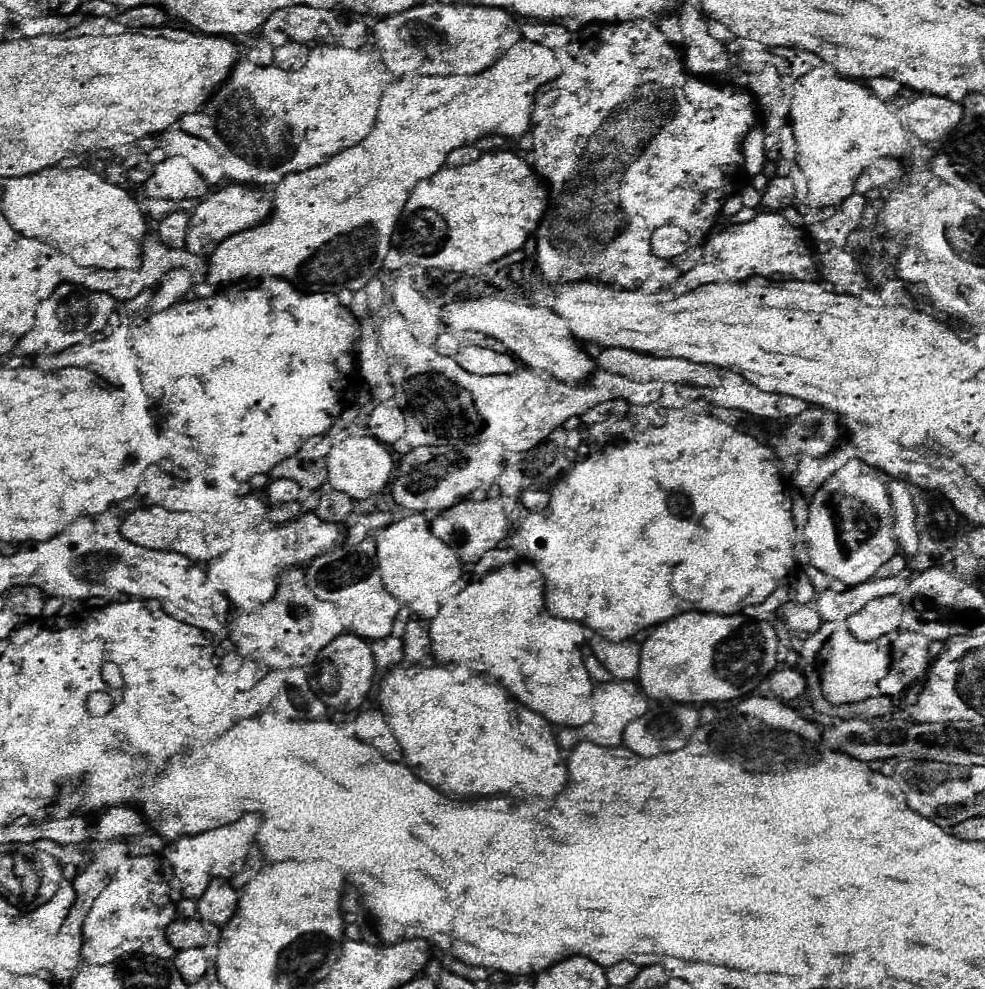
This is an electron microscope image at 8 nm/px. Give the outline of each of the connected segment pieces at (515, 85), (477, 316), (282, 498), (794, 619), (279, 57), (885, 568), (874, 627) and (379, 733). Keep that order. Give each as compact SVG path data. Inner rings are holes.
M518 39L508 55L472 75L422 75L414 81L392 81L384 87L374 131L356 145L334 153L326 163L284 175L276 187L268 215L228 239L220 241L206 261L206 281L224 283L244 277L270 275L288 281L302 293L360 291L382 269L388 253L388 237L410 191L420 179L434 175L446 155L460 145L474 143L482 135L496 134L518 139L530 131L534 95L542 83L562 75L564 67L556 53L536 41Z
M500 291L498 296L479 297L456 301L440 309L440 323L446 329L458 331L480 331L494 337L502 347L522 359L534 371L550 371L560 381L580 381L592 369L592 361L586 353L576 347L574 337L570 335L568 323L564 317L554 313L548 307L534 307L528 305L526 299L509 300L505 291Z
M272 479L268 485L268 499L276 503L286 503L286 501L296 501L298 499L300 487L290 481L290 479Z
M790 603L788 605L788 627L792 631L806 631L806 633L816 633L818 627L822 625L820 615L810 609L808 605L798 605L798 603Z
M290 39L290 43L284 43L284 45L280 45L280 47L274 49L272 63L276 67L280 67L280 69L298 71L304 65L306 55L308 55L308 47Z
M894 555L892 559L888 559L888 561L886 561L878 571L876 571L876 577L890 577L890 575L898 575L898 573L906 567L906 560L902 559L900 555Z
M896 595L874 599L846 621L846 629L858 641L874 641L898 627L900 613L902 607Z
M364 711L356 717L356 737L374 745L382 755L392 761L402 759L402 749L396 743L394 733L384 723L382 711Z

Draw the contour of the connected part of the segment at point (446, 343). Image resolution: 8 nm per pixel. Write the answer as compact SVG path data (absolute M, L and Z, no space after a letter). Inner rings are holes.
M440 331L434 339L434 351L438 351L440 355L456 355L458 353L458 345L456 339L448 333L448 331Z

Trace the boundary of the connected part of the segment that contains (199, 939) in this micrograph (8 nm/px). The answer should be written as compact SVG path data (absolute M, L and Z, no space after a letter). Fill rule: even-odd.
M182 917L174 919L170 927L166 927L166 941L174 949L188 949L188 947L202 947L208 941L208 935L198 919Z

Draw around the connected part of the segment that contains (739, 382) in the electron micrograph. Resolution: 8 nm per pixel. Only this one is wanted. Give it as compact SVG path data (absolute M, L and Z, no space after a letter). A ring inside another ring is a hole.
M722 371L720 375L722 375L722 385L720 387L706 387L706 389L682 387L682 395L684 397L706 397L714 405L722 405L722 407L738 407L738 409L756 413L758 419L792 417L792 415L798 415L798 413L802 413L806 409L806 405L804 405L802 399L788 397L788 395L780 395L780 393L764 393L764 391L756 389L750 381L746 381L744 377L740 377L734 371Z

